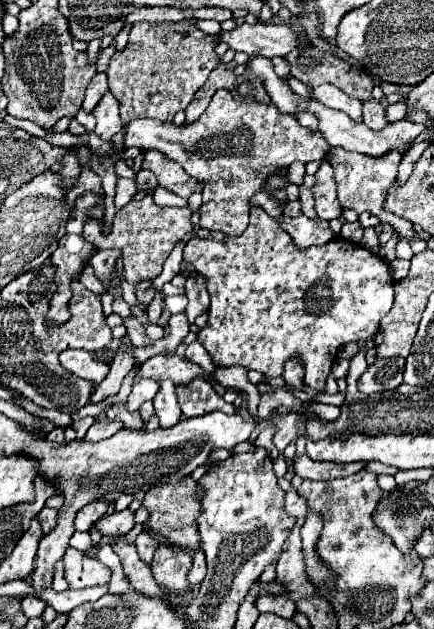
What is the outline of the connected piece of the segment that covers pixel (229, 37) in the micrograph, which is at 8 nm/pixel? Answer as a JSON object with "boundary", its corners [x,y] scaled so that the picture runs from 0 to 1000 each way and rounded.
{"boundary":[[[548,38],[539,48],[512,48],[493,57],[544,83],[604,86],[613,92],[659,89],[682,76],[682,54],[659,38]]]}

